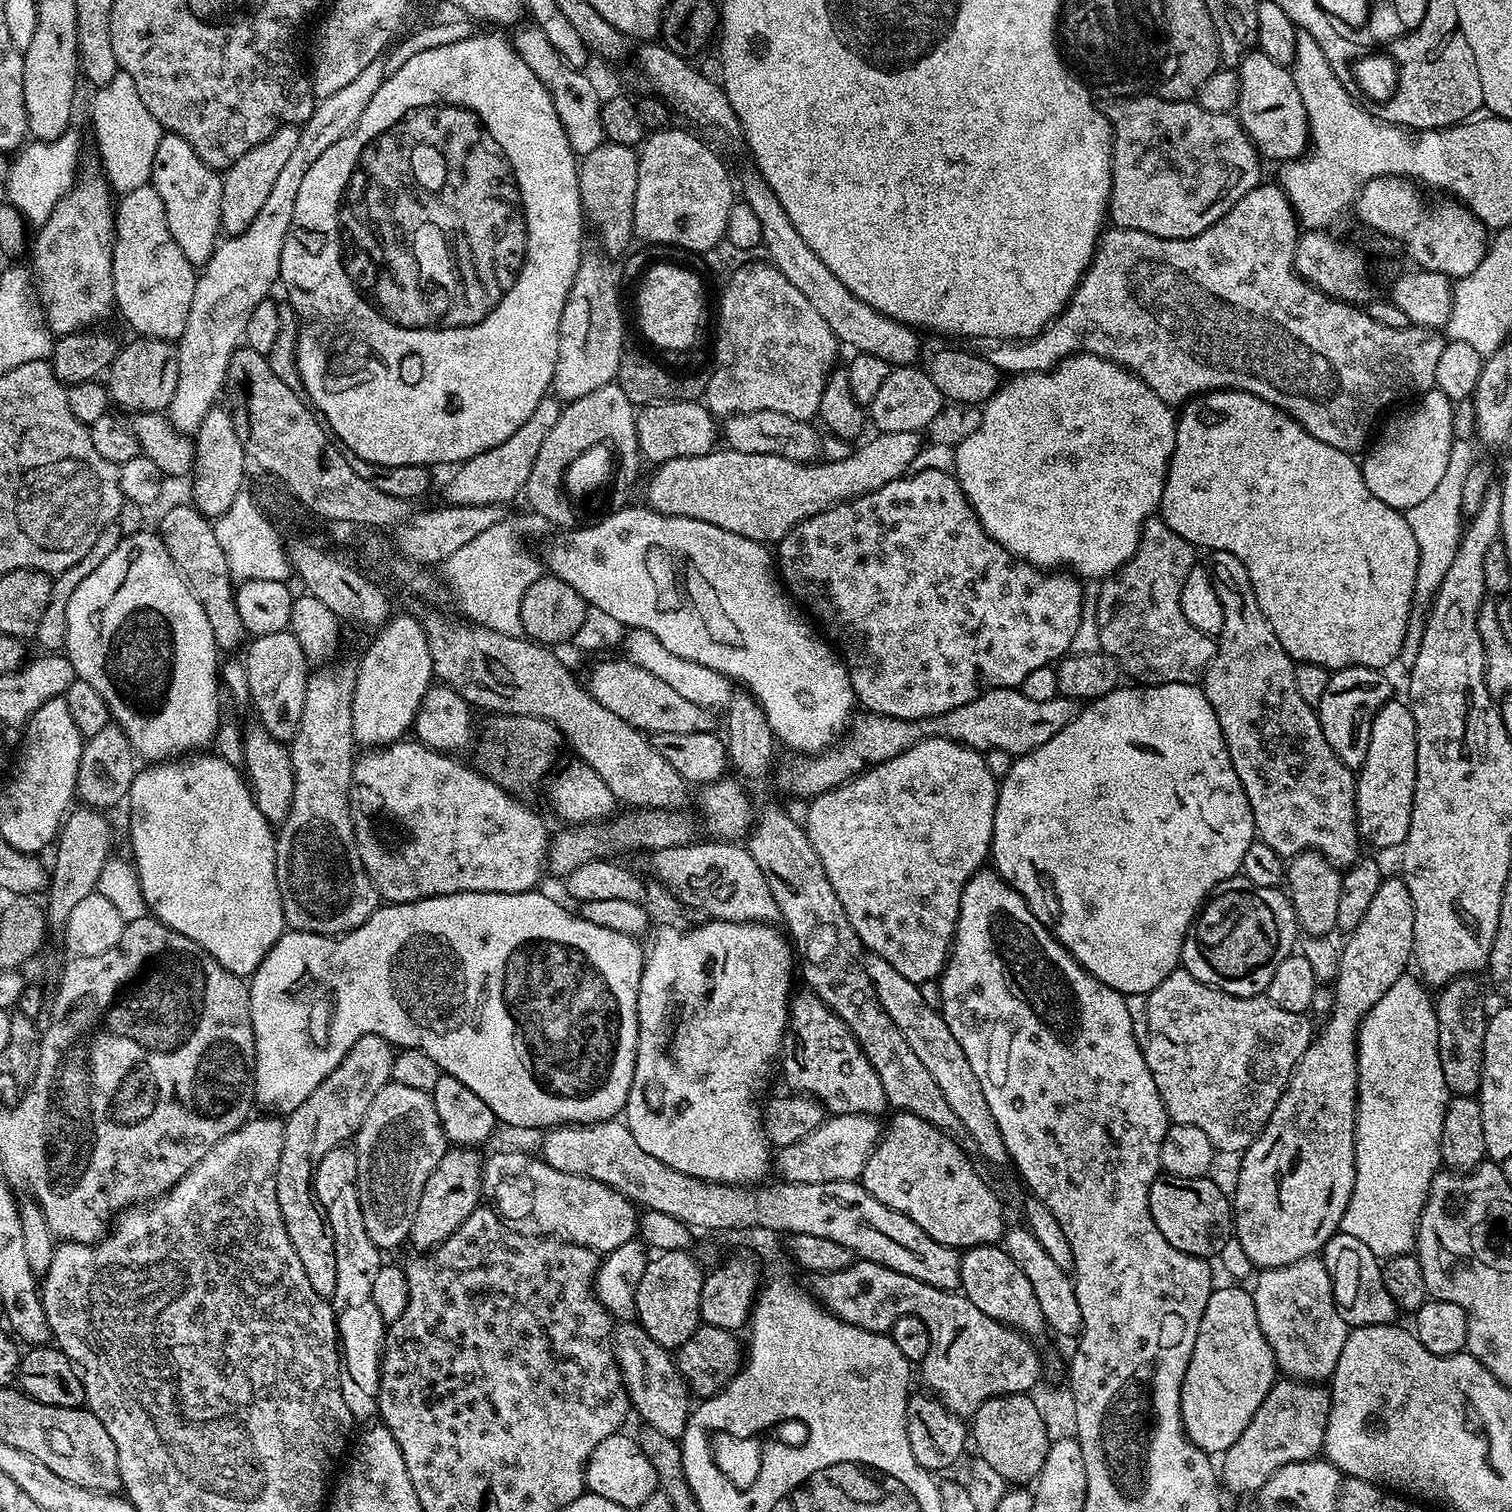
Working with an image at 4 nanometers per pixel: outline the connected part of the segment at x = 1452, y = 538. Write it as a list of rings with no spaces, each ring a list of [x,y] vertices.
[[[1453,439],[1450,462],[1446,462],[1446,470],[1442,473],[1438,486],[1434,486],[1434,491],[1428,497],[1422,498],[1418,506],[1407,509],[1408,525],[1410,530],[1414,530],[1414,542],[1418,542],[1418,574],[1414,597],[1417,605],[1427,605],[1435,597],[1460,545],[1466,527],[1466,517],[1462,510],[1462,486],[1466,486],[1466,474],[1470,474],[1470,466],[1474,463],[1472,446],[1472,440]]]

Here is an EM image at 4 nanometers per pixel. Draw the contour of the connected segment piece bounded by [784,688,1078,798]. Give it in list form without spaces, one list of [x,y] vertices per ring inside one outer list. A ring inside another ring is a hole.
[[[990,688],[982,692],[978,698],[966,702],[940,716],[931,716],[925,720],[903,720],[879,716],[877,712],[865,711],[851,717],[847,725],[848,737],[844,741],[833,743],[831,746],[815,754],[804,754],[792,758],[788,769],[784,772],[784,784],[800,798],[811,798],[829,792],[839,784],[852,780],[865,769],[876,765],[910,750],[918,741],[929,736],[941,736],[968,748],[974,748],[983,754],[989,750],[1006,750],[1012,757],[1025,756],[1038,746],[1050,742],[1062,726],[1074,719],[1078,711],[1075,700],[1064,696],[1056,696],[1050,702],[1034,702],[1026,698],[1019,688]]]

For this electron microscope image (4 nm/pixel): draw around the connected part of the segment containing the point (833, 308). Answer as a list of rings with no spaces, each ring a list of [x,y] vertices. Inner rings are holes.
[[[749,170],[738,176],[738,192],[742,195],[743,203],[754,210],[754,215],[758,217],[758,222],[762,226],[762,248],[768,251],[767,259],[772,267],[794,285],[794,290],[802,290],[806,294],[810,306],[826,318],[826,324],[830,330],[834,330],[836,339],[841,345],[848,344],[857,353],[882,358],[882,362],[891,364],[893,368],[910,368],[917,363],[920,356],[920,336],[917,329],[909,324],[902,324],[897,320],[892,320],[881,312],[875,312],[871,306],[862,302],[842,282],[834,278],[834,274],[820,261],[818,256],[802,242],[802,236],[798,230],[794,230],[794,222],[786,215],[786,210],[782,210],[782,202],[770,190],[770,186],[763,180],[760,173]]]

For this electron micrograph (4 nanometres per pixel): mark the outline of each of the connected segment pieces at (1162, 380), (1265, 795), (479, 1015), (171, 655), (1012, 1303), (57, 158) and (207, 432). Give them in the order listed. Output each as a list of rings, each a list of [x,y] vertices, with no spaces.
[[[1261,182],[1251,188],[1245,196],[1238,198],[1238,202],[1234,202],[1232,209],[1222,214],[1222,218],[1218,218],[1218,222],[1214,222],[1214,226],[1202,230],[1202,234],[1194,238],[1167,240],[1151,236],[1142,230],[1109,227],[1101,235],[1091,266],[1085,270],[1084,277],[1080,279],[1080,285],[1074,290],[1071,300],[1060,311],[1059,316],[1038,335],[1028,340],[1000,342],[989,347],[992,349],[987,349],[988,361],[1002,374],[1048,372],[1060,361],[1085,351],[1095,356],[1103,356],[1104,359],[1112,360],[1127,368],[1142,382],[1146,382],[1146,386],[1150,386],[1150,390],[1154,390],[1154,394],[1158,394],[1162,402],[1170,406],[1183,406],[1189,400],[1213,390],[1252,392],[1258,398],[1282,409],[1286,415],[1293,416],[1305,430],[1314,434],[1314,438],[1318,438],[1318,442],[1326,442],[1326,446],[1334,446],[1343,452],[1356,454],[1360,447],[1363,449],[1369,443],[1368,431],[1371,430],[1372,423],[1379,418],[1380,412],[1386,411],[1391,404],[1396,404],[1399,400],[1411,401],[1435,389],[1434,370],[1438,370],[1438,357],[1442,355],[1446,340],[1435,328],[1419,326],[1395,328],[1392,324],[1383,324],[1382,321],[1367,316],[1355,303],[1345,302],[1339,298],[1327,296],[1325,292],[1320,292],[1296,272],[1296,244],[1299,243],[1301,235],[1302,228],[1298,223],[1296,211],[1293,210],[1292,203],[1288,201],[1283,188],[1276,182],[1272,184]]]
[[[1212,552],[1210,558],[1212,581],[1224,607],[1224,621],[1216,656],[1204,671],[1202,687],[1210,706],[1214,706],[1218,726],[1222,726],[1238,782],[1242,782],[1246,790],[1254,814],[1256,836],[1279,856],[1291,858],[1305,850],[1318,852],[1337,870],[1347,870],[1362,856],[1362,837],[1356,824],[1356,776],[1353,769],[1346,767],[1338,754],[1330,750],[1326,734],[1322,734],[1317,709],[1302,702],[1298,686],[1294,686],[1296,664],[1286,654],[1282,642],[1278,642],[1278,634],[1274,634],[1270,622],[1266,622],[1266,614],[1262,614],[1262,606],[1258,606],[1246,566],[1229,552]]]
[[[540,890],[531,892],[459,892],[449,896],[431,896],[425,900],[415,900],[409,904],[388,902],[377,908],[374,914],[370,914],[370,918],[366,922],[362,922],[362,926],[358,926],[349,932],[343,932],[341,936],[319,936],[313,932],[285,931],[284,935],[278,938],[278,942],[273,948],[268,951],[266,958],[262,958],[262,962],[252,973],[248,984],[250,1018],[252,1019],[254,1042],[256,1043],[255,1103],[259,1107],[261,1104],[264,1107],[261,1109],[268,1114],[291,1114],[294,1110],[298,1110],[298,1106],[302,1106],[302,1102],[306,1102],[306,1098],[310,1098],[310,1094],[314,1089],[330,1075],[334,1070],[334,1066],[338,1066],[338,1062],[342,1062],[342,1058],[346,1056],[350,1046],[354,1046],[356,1039],[366,1034],[374,1034],[375,1036],[385,1036],[397,1049],[421,1048],[423,1052],[430,1054],[430,1058],[434,1058],[434,1062],[440,1067],[443,1075],[458,1078],[458,1082],[462,1082],[462,1086],[470,1086],[470,1090],[474,1090],[474,1094],[478,1094],[478,1098],[482,1098],[482,1102],[486,1102],[486,1106],[490,1106],[490,1110],[495,1114],[497,1121],[504,1123],[505,1120],[506,1123],[513,1124],[516,1128],[547,1130],[562,1124],[596,1124],[599,1120],[611,1120],[619,1117],[625,1111],[630,1086],[634,1082],[634,1070],[636,1069],[636,1047],[638,1046],[638,1030],[640,1029],[640,1023],[638,1022],[638,990],[640,989],[640,972],[644,968],[646,959],[645,949],[640,949],[640,943],[641,941],[637,937],[620,934],[618,930],[608,930],[606,926],[594,926],[594,922],[586,922],[575,911],[567,912],[558,901],[543,896]]]
[[[141,530],[133,536],[124,536],[120,545],[102,562],[102,566],[98,566],[98,570],[93,570],[79,584],[78,590],[74,590],[74,595],[70,597],[70,606],[66,606],[66,622],[68,625],[66,626],[64,648],[66,649],[66,657],[73,664],[77,677],[90,682],[90,686],[94,686],[94,690],[98,690],[98,694],[102,694],[102,702],[106,702],[109,717],[119,724],[126,734],[126,738],[132,744],[133,753],[140,755],[141,752],[148,759],[148,762],[168,762],[177,754],[180,754],[175,754],[175,752],[180,752],[183,748],[200,750],[203,749],[200,748],[203,744],[208,746],[213,743],[216,729],[222,723],[222,717],[220,717],[222,664],[220,660],[216,661],[218,649],[214,638],[214,630],[210,630],[210,618],[206,618],[206,610],[202,610],[202,602],[198,602],[198,598],[194,598],[190,586],[186,586],[186,578],[182,578],[182,574],[178,574],[178,566],[174,566],[173,560],[170,559],[164,541],[155,531],[148,531]]]
[[[983,1244],[967,1249],[960,1257],[959,1291],[970,1302],[974,1302],[974,1306],[978,1306],[982,1314],[1029,1338],[1036,1338],[1040,1331],[1045,1331],[1044,1315],[1042,1306],[1038,1306],[1038,1297],[1030,1290],[1026,1274],[1022,1274],[1014,1258],[1010,1258],[1003,1247]]]
[[[70,130],[57,140],[30,144],[15,157],[17,160],[11,161],[6,200],[24,215],[29,225],[39,226],[46,222],[46,218],[50,218],[60,199],[76,183],[76,173],[81,163],[80,136],[76,130]]]
[[[214,406],[194,434],[195,460],[192,464],[191,503],[207,518],[217,518],[226,514],[234,498],[238,497],[244,484],[244,447],[238,438],[238,430],[232,421],[231,411],[227,407]]]

